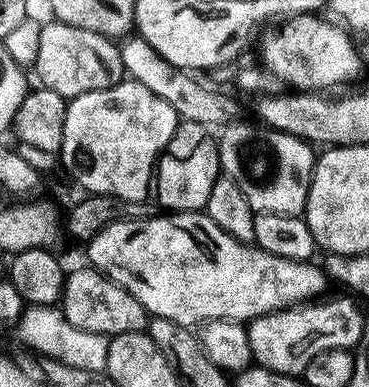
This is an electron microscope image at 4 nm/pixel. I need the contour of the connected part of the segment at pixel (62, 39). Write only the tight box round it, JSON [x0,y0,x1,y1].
[33,19,124,99]

